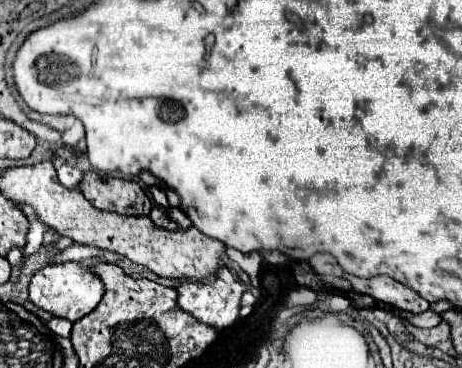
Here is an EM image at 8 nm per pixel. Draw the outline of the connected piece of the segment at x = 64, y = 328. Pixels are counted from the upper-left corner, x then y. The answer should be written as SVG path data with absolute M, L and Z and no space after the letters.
M53 318L47 326L49 326L51 332L55 332L57 336L69 338L69 334L71 334L71 322L67 322L67 320L63 320L63 318Z

